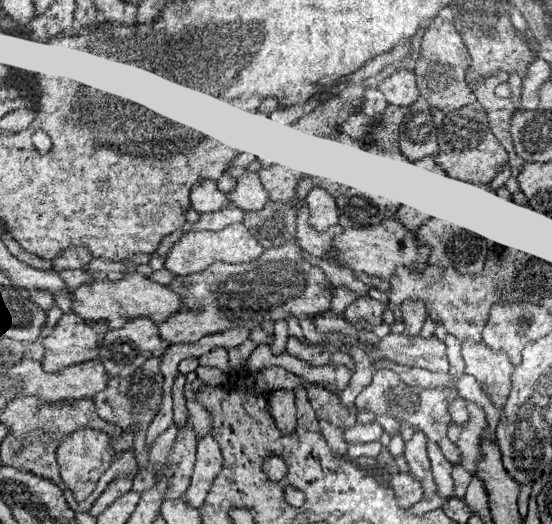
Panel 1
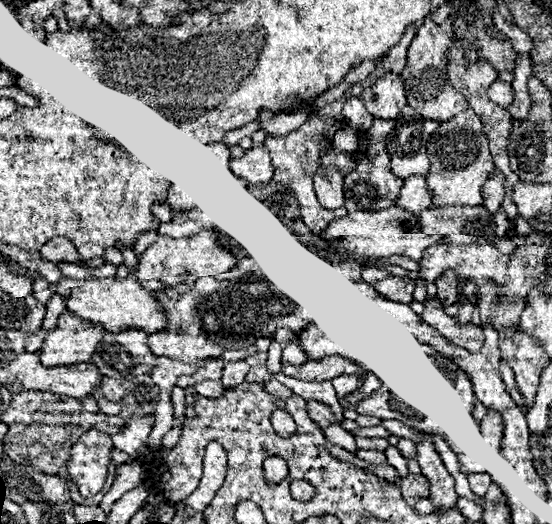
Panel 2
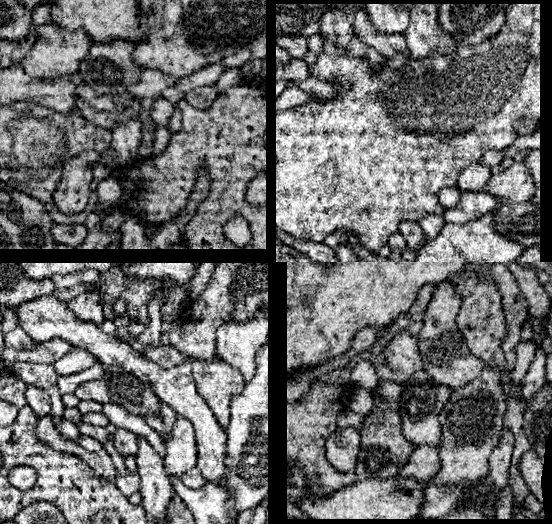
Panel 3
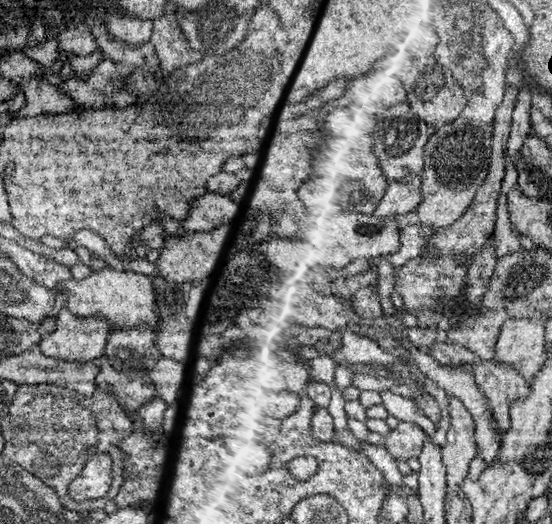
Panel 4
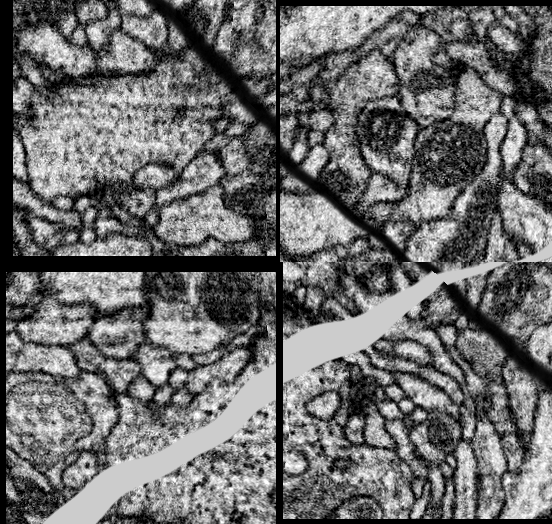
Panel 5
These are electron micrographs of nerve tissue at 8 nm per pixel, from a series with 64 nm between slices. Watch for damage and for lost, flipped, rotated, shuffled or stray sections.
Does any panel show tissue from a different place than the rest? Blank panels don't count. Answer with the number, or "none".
none

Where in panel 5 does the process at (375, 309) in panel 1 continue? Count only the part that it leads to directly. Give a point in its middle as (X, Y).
(378, 282)

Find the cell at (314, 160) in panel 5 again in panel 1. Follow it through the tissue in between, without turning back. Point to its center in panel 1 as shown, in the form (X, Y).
(323, 214)

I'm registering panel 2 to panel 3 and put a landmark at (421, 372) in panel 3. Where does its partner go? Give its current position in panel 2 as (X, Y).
(406, 109)

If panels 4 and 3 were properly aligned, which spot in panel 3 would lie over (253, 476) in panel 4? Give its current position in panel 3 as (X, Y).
(257, 213)

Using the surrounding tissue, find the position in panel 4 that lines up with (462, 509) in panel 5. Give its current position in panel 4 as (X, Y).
(428, 515)

